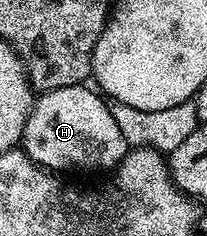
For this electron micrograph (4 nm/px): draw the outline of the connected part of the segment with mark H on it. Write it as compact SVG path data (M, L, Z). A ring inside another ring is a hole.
M84 84L62 86L35 97L26 118L22 151L37 168L47 168L53 174L104 172L107 168L115 169L130 151L122 130L118 130L118 122L114 122L109 101L99 91L89 88Z

